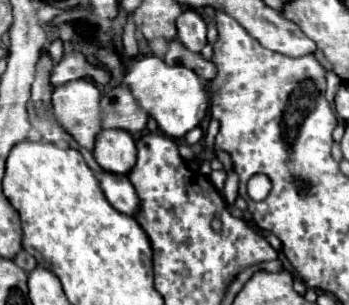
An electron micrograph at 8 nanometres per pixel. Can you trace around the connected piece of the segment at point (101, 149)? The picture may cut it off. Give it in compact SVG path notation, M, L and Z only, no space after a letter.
M104 129L92 153L106 173L128 175L136 163L136 143L132 135L122 129Z

